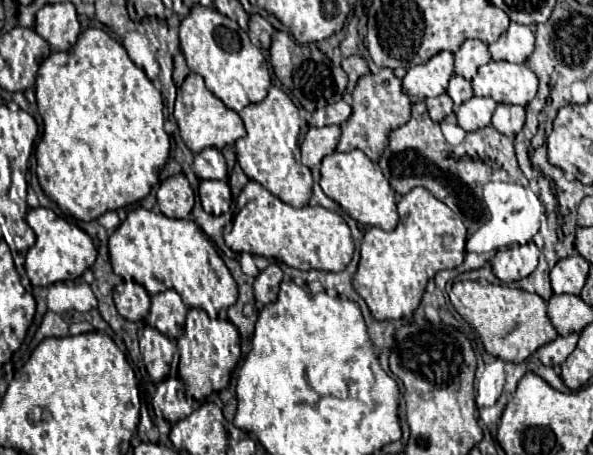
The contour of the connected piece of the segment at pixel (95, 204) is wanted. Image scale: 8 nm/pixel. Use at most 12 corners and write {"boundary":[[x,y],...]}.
{"boundary":[[99,28],[37,72],[37,178],[91,222],[169,156],[161,92]]}

